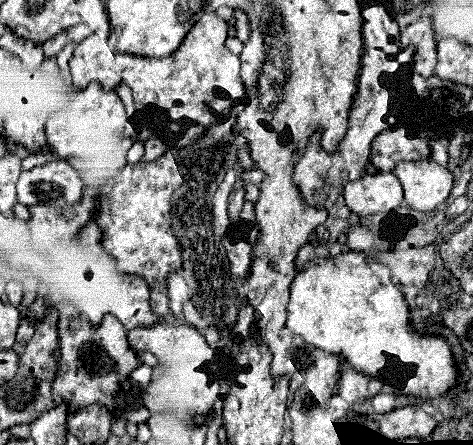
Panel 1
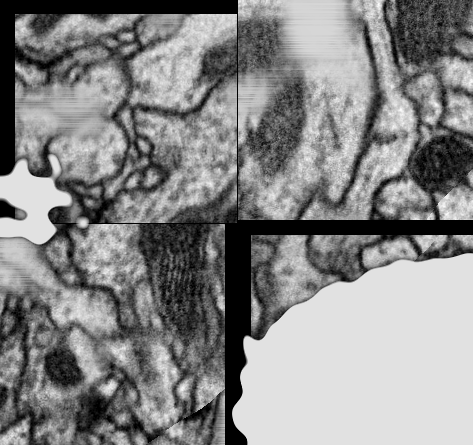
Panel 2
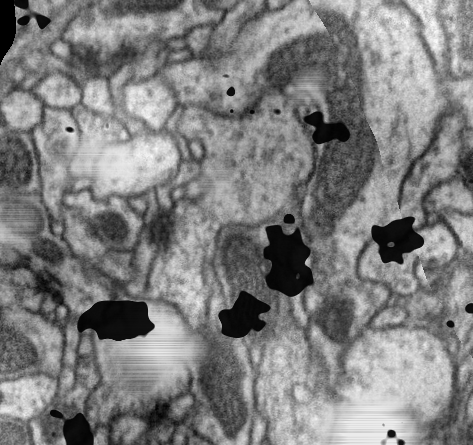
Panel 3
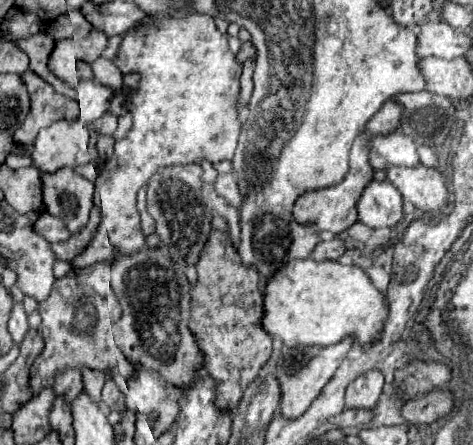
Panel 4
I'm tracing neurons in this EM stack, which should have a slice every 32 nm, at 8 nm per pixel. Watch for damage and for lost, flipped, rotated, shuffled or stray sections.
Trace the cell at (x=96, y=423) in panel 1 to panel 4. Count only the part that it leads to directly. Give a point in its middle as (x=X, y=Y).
(x=68, y=384)

